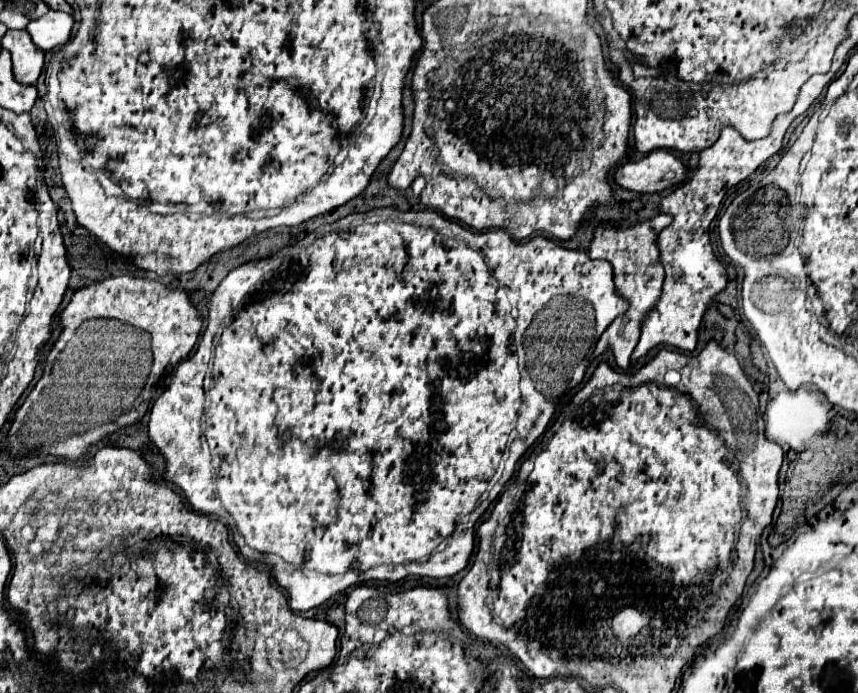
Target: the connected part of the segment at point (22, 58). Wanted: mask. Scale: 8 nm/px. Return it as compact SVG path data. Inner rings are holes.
M7 30L3 36L3 48L13 54L15 78L21 84L37 84L45 64L45 52L31 42L27 30Z

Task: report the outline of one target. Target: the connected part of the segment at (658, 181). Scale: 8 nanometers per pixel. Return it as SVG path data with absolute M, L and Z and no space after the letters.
M653 150L651 154L647 154L637 162L625 162L617 170L615 180L627 190L661 192L665 188L671 188L673 184L683 182L687 174L689 164L685 164L673 152Z

